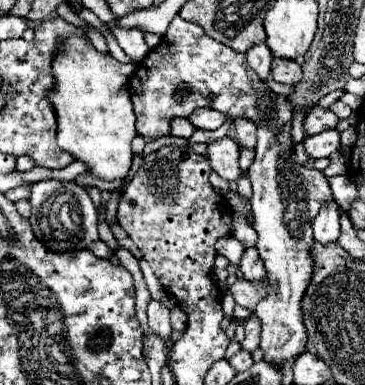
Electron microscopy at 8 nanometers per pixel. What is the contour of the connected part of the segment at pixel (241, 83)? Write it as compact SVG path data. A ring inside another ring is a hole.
M179 16L171 22L161 44L149 52L149 58L143 58L135 78L129 78L129 94L137 114L137 134L145 136L145 140L169 134L171 118L187 118L201 106L219 110L231 120L247 118L255 122L259 138L255 160L249 168L253 184L253 228L259 234L257 250L271 282L269 296L259 302L255 314L263 324L261 350L265 362L283 368L283 364L293 362L297 354L305 352L307 332L303 326L301 298L313 274L313 258L309 254L309 244L313 242L311 222L319 208L327 200L333 200L325 174L293 160L291 102L287 102L287 96L267 90L267 84L247 66L245 54L215 42L201 26L185 22Z

